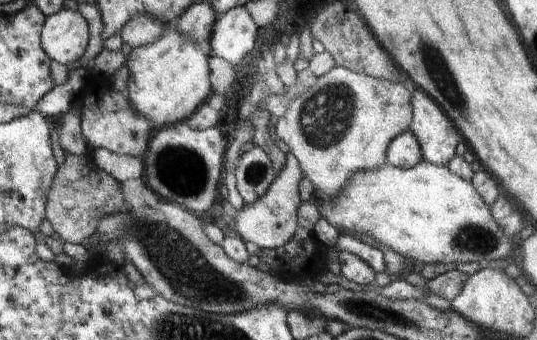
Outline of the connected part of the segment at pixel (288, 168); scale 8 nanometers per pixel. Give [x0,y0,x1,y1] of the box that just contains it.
[232,152,303,249]

